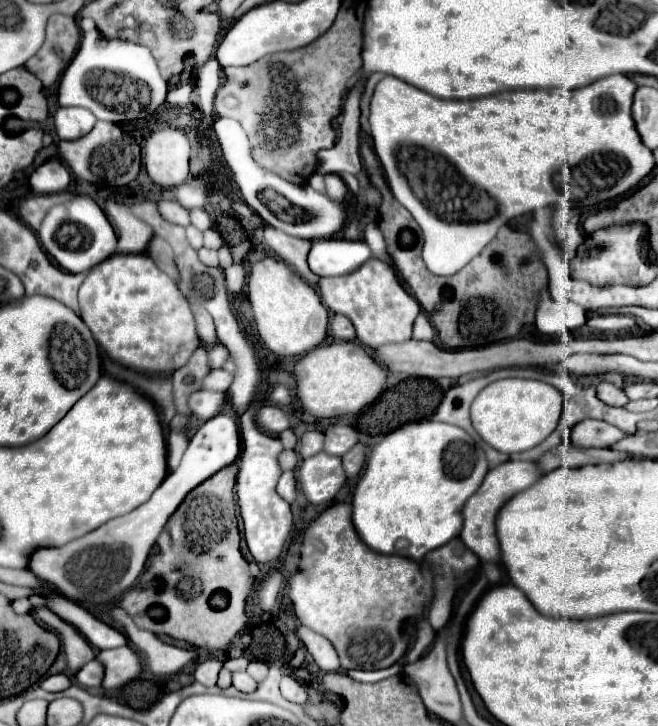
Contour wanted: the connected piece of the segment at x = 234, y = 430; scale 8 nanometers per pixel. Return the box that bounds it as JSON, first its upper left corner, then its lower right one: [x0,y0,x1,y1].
[29,413,241,605]

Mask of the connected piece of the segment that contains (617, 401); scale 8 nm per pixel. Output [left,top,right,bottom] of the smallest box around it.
[597,381,629,407]

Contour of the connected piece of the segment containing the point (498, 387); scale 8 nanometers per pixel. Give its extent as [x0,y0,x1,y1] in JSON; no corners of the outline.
[471,379,563,453]

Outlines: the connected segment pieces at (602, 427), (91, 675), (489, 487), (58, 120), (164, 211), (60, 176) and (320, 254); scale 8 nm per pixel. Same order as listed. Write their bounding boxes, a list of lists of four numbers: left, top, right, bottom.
[[571,419,627,447],[75,659,103,687],[459,461,541,563],[53,107,97,139],[159,199,189,227],[31,161,71,193],[309,239,371,277]]

